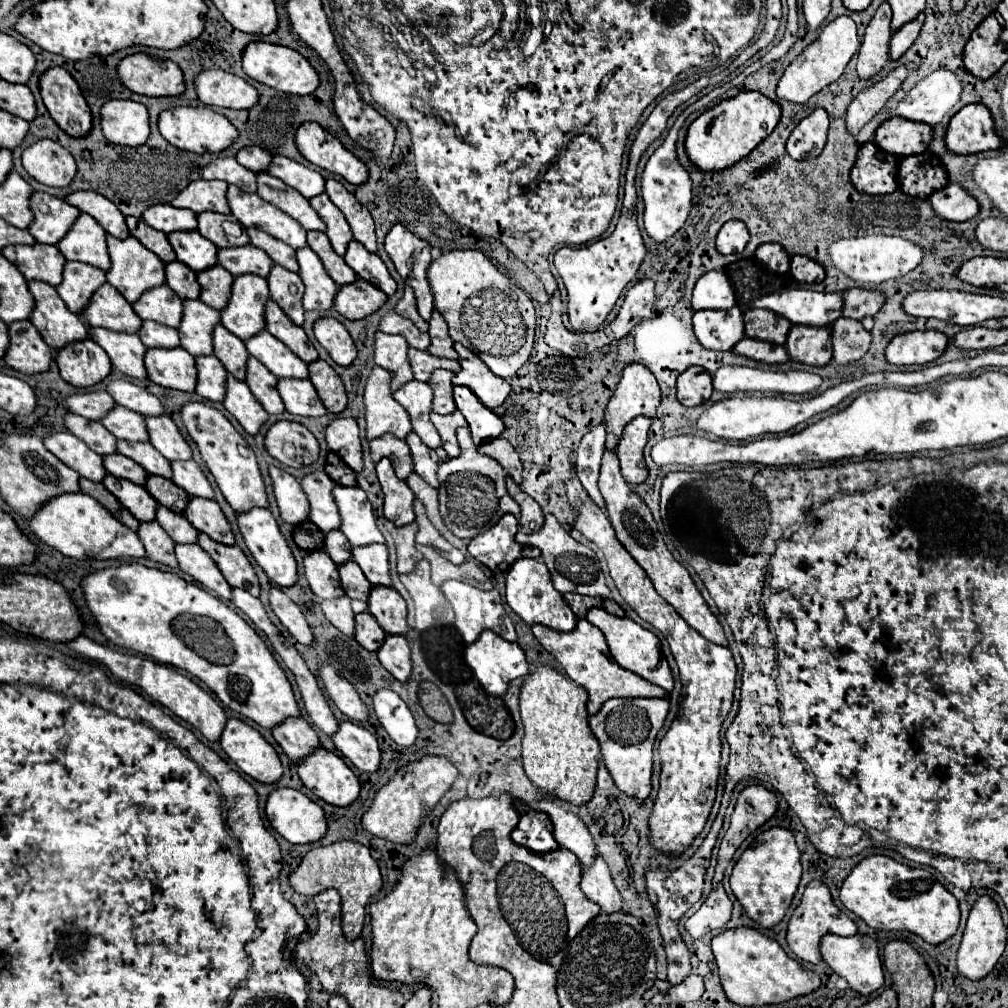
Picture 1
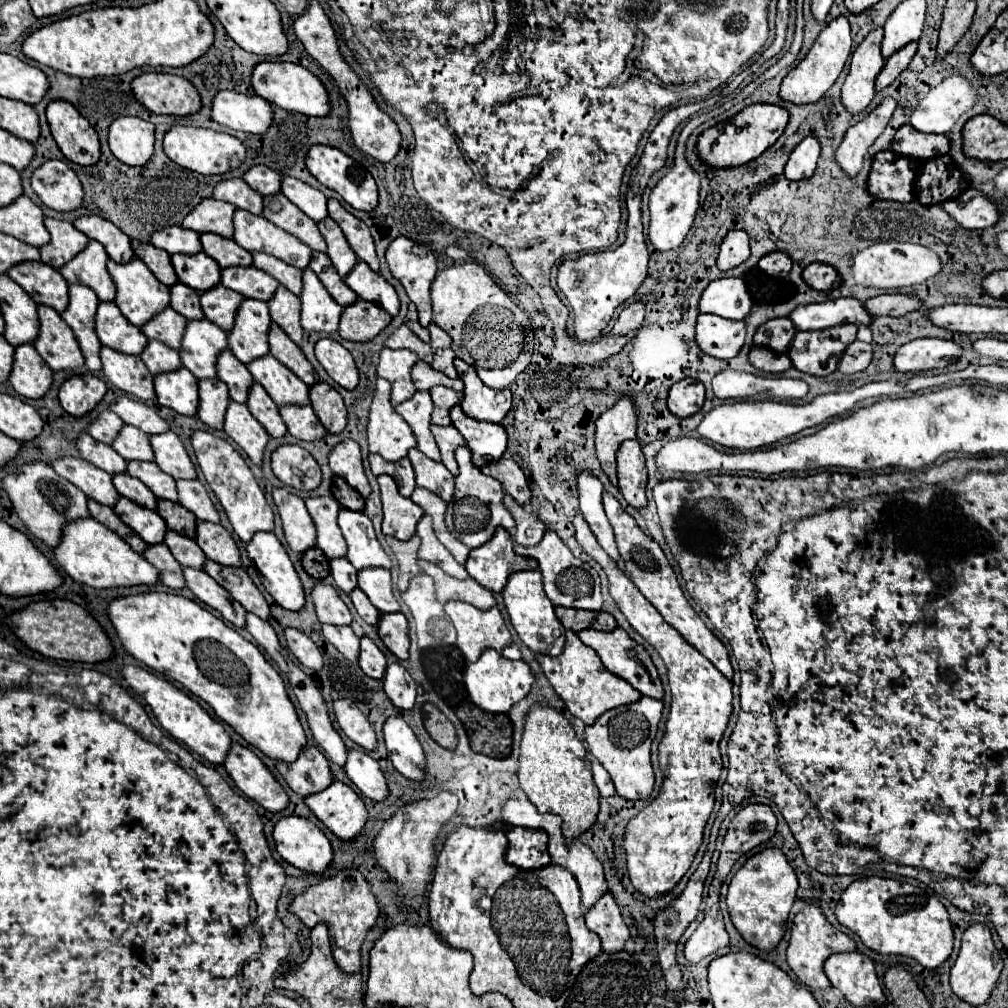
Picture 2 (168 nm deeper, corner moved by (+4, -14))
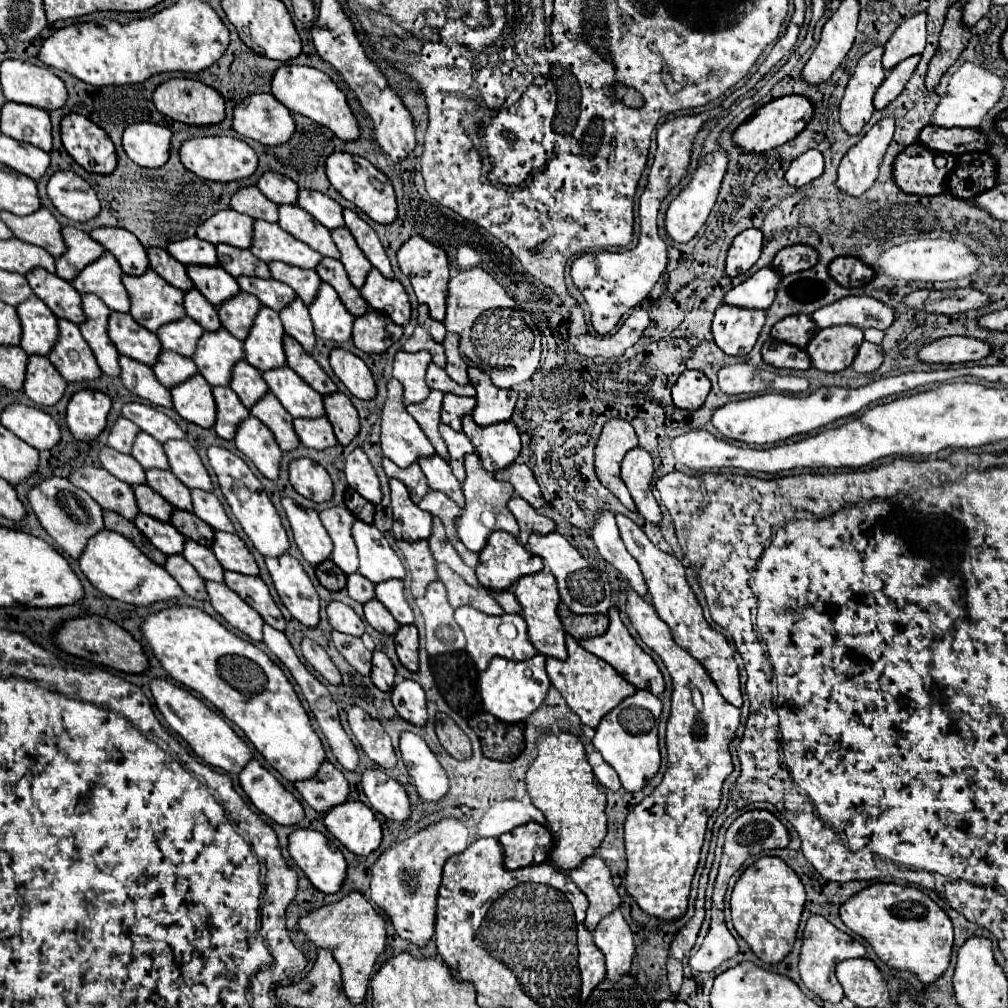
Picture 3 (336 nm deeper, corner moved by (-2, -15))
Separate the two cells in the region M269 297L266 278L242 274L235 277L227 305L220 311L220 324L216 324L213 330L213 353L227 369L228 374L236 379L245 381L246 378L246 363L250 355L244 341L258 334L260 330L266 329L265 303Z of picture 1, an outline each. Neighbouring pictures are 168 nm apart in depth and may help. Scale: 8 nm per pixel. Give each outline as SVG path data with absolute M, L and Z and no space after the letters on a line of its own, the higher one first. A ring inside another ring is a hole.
M252 274L236 276L227 305L220 311L220 324L246 341L266 329L265 303L269 297L266 278Z
M216 324L213 330L213 349L214 355L227 369L228 374L245 381L246 363L250 355L244 340L229 332L223 324Z

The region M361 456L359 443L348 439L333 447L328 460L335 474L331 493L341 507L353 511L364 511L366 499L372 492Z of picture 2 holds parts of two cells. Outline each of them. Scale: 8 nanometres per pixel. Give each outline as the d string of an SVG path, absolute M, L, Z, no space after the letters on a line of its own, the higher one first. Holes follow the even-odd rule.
M353 439L336 444L329 455L329 466L334 474L346 480L364 499L371 495L367 475L362 464L362 451L359 443Z
M336 475L333 478L331 493L343 508L353 511L364 511L366 507L366 499L357 490L351 488L346 480Z

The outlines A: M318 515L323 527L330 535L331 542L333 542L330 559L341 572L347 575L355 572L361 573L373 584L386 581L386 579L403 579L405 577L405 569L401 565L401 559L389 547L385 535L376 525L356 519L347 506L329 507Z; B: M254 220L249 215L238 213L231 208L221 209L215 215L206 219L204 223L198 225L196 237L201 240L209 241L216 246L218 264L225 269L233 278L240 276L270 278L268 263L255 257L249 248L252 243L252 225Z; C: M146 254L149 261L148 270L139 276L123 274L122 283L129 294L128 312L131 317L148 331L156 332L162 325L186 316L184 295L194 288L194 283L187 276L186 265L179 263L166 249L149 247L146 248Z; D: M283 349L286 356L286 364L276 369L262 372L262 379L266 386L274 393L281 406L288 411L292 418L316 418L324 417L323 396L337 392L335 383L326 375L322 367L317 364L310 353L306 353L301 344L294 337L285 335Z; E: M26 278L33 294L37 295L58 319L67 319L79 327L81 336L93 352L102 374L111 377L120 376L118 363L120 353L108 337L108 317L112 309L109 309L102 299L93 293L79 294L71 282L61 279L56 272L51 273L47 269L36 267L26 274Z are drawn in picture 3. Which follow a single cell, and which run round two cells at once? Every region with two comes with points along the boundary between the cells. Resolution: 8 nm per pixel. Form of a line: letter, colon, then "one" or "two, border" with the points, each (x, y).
A: two, border (356, 519), (351, 526), (351, 535), (357, 550), (358, 571)
B: two, border (215, 245), (225, 242), (248, 249)
C: two, border (148, 268), (152, 268), (162, 278), (184, 292)
D: two, border (285, 364), (304, 380), (322, 396)
E: two, border (80, 294), (80, 303), (84, 316), (77, 325)

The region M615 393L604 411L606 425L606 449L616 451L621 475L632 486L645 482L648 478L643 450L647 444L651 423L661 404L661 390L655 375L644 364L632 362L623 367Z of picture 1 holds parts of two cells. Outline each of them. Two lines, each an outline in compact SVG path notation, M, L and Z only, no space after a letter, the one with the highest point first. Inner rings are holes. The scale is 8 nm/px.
M632 362L623 367L621 380L619 380L615 393L611 396L604 411L604 422L606 425L606 449L616 451L619 439L625 427L638 416L655 417L661 404L661 390L655 379L655 375L644 364Z
M638 416L623 430L616 446L621 475L632 486L645 482L648 478L647 465L643 450L647 444L648 434L654 417Z

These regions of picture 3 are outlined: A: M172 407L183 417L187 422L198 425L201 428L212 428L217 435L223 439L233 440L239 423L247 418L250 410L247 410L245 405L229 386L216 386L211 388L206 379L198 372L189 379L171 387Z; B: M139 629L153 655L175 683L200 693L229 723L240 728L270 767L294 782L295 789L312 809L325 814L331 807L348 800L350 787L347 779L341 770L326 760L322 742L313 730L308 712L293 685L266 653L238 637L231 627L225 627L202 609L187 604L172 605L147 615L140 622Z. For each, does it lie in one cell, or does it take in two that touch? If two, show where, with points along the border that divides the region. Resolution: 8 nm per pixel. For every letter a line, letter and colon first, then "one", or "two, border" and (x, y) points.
A: two, border (212, 388), (211, 393), (215, 403), (215, 417), (212, 428)
B: two, border (326, 760), (311, 777), (302, 778), (294, 782)

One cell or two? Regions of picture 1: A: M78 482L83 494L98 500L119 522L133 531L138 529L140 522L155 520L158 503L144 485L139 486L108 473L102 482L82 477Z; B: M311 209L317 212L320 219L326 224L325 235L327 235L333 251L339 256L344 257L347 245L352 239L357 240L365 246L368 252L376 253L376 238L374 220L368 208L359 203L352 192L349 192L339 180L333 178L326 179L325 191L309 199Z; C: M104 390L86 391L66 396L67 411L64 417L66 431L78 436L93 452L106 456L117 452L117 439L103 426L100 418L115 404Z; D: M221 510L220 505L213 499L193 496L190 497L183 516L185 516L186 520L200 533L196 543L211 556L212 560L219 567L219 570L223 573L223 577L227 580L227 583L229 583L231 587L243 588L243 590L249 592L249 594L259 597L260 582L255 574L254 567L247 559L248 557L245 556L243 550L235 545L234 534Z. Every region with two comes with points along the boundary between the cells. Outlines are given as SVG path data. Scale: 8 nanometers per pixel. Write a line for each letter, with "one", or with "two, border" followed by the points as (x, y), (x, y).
A: two, border (102, 482), (102, 485), (139, 522)
B: two, border (323, 191), (344, 216), (354, 238)
C: two, border (68, 411), (84, 417), (99, 421)
D: two, border (200, 533), (204, 532), (221, 543), (234, 545)

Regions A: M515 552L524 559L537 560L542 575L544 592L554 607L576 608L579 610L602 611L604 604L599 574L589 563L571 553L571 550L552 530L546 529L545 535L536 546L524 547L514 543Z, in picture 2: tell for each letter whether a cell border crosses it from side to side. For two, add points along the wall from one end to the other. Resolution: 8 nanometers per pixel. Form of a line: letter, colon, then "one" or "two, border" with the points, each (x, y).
A: one

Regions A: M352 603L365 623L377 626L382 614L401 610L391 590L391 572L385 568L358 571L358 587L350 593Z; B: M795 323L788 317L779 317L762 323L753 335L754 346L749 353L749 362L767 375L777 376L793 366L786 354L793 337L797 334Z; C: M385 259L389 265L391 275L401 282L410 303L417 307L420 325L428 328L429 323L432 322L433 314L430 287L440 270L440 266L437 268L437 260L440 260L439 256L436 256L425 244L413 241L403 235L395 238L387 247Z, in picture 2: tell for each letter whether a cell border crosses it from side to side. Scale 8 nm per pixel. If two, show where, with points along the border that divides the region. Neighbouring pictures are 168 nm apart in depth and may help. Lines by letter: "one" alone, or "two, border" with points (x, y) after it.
A: two, border (357, 587), (369, 600), (382, 613)
B: two, border (754, 345), (764, 345), (774, 351), (785, 353)
C: one

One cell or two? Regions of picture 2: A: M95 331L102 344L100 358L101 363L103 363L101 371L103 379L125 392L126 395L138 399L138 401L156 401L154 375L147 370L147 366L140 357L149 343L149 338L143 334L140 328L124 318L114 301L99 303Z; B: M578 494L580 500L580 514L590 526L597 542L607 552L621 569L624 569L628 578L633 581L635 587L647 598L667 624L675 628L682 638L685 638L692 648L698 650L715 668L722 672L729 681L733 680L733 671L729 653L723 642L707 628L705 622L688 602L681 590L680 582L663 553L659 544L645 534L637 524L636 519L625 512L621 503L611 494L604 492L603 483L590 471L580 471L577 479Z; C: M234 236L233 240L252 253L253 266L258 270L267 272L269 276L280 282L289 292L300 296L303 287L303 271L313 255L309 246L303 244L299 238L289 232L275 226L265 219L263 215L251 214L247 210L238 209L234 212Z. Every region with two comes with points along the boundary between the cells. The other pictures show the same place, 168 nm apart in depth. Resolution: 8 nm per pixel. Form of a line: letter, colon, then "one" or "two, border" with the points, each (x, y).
A: two, border (102, 346), (104, 345), (124, 353), (139, 355)
B: two, border (604, 492), (601, 498), (604, 514), (612, 528), (616, 547), (624, 568)
C: two, border (252, 253), (254, 251), (269, 253), (303, 269)

